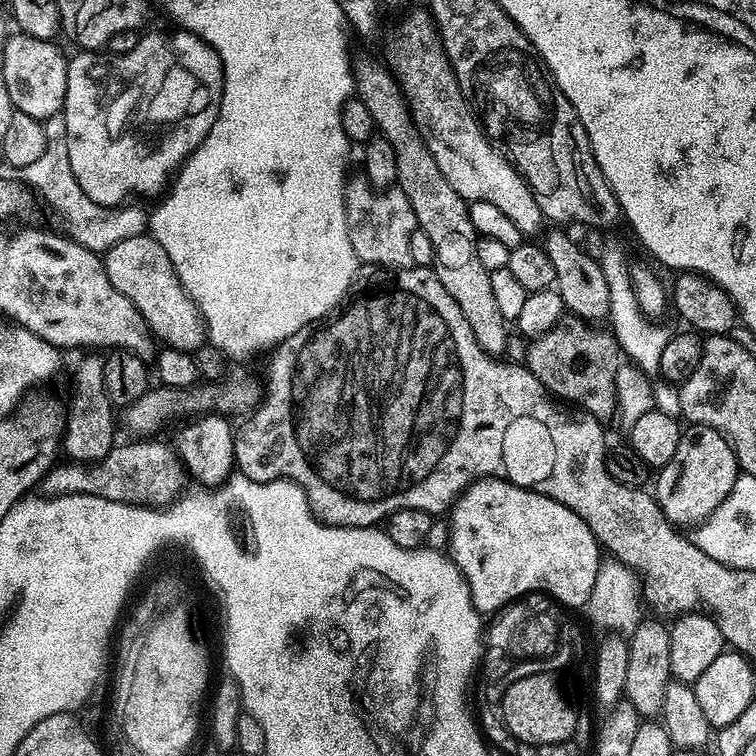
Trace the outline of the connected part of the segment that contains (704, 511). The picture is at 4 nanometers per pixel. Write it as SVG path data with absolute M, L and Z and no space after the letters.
M705 424L685 427L678 438L678 447L674 449L674 458L670 458L670 462L666 462L666 466L655 473L656 504L674 526L699 525L701 520L718 510L739 475L740 463L736 461L730 442L721 432Z

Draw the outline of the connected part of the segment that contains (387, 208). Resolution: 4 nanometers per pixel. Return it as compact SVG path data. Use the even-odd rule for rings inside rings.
M363 174L349 179L344 185L344 213L346 214L346 226L350 246L354 246L354 254L361 265L376 264L380 268L411 268L410 258L410 234L416 229L414 210L410 207L410 198L402 194L398 186L391 186L377 190Z

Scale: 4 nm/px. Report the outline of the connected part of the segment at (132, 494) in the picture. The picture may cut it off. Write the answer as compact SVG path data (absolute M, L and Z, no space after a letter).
M136 438L133 444L117 443L97 464L77 464L75 462L57 463L43 476L38 484L39 491L51 498L53 496L73 496L74 494L86 494L106 498L110 502L122 502L123 504L134 504L145 508L163 509L172 503L185 491L184 478L186 471L183 461L177 455L175 447L171 443L163 444L160 438Z

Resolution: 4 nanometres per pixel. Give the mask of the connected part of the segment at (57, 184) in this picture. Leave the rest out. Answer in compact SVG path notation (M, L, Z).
M63 115L51 116L42 123L46 134L46 150L42 150L38 162L30 162L30 166L21 168L8 168L6 175L12 180L28 185L33 193L38 194L39 199L41 196L69 224L69 228L66 229L67 235L94 253L109 252L126 238L145 235L150 224L150 216L147 211L143 212L136 205L139 203L128 202L119 210L113 210L103 204L94 203L84 193L82 186L78 186L74 170L70 170L70 150L66 146L66 122Z

